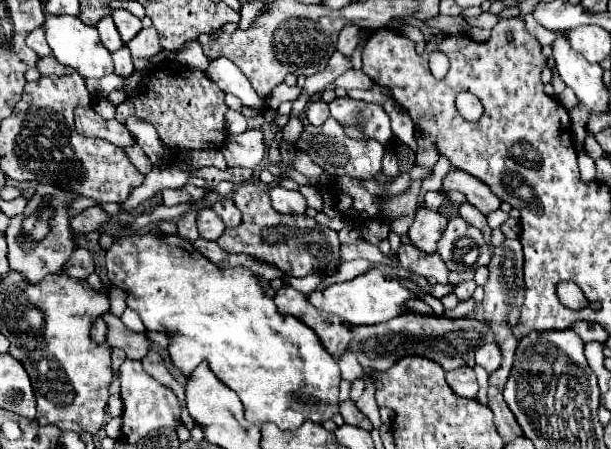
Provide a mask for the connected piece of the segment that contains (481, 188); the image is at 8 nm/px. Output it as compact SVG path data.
M451 168L443 176L443 190L445 192L449 192L449 190L463 192L467 196L469 204L479 208L483 214L489 214L501 206L501 200L497 200L497 196L493 196L493 192L489 192L489 186L485 182L477 180L475 176L469 176L467 172L459 172L459 168Z

